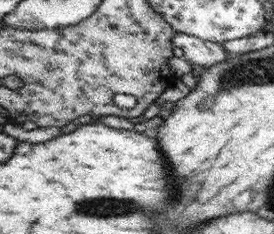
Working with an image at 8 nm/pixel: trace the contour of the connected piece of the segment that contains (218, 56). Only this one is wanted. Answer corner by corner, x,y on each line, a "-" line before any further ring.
176,30
172,37
172,44
184,51
184,58
193,65
202,65
205,68
213,67
216,63
222,63
228,59
228,51
223,44
187,35

